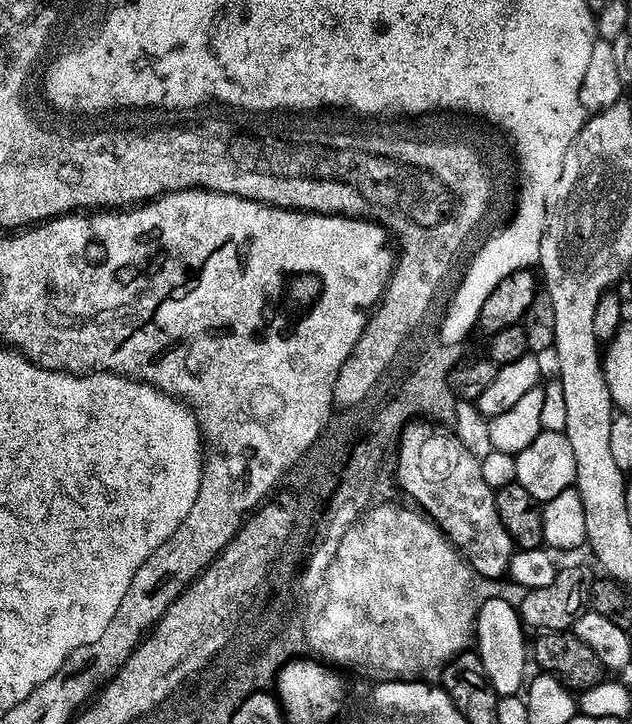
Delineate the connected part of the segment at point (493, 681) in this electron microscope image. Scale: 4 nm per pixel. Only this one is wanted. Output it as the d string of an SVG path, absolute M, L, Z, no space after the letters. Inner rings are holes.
M492 596L477 607L474 651L482 658L486 678L490 678L490 686L494 686L497 697L512 696L519 688L521 691L525 687L524 667L530 664L530 648L524 645L524 636L526 629L520 622L520 614L513 601L511 604L500 596Z

